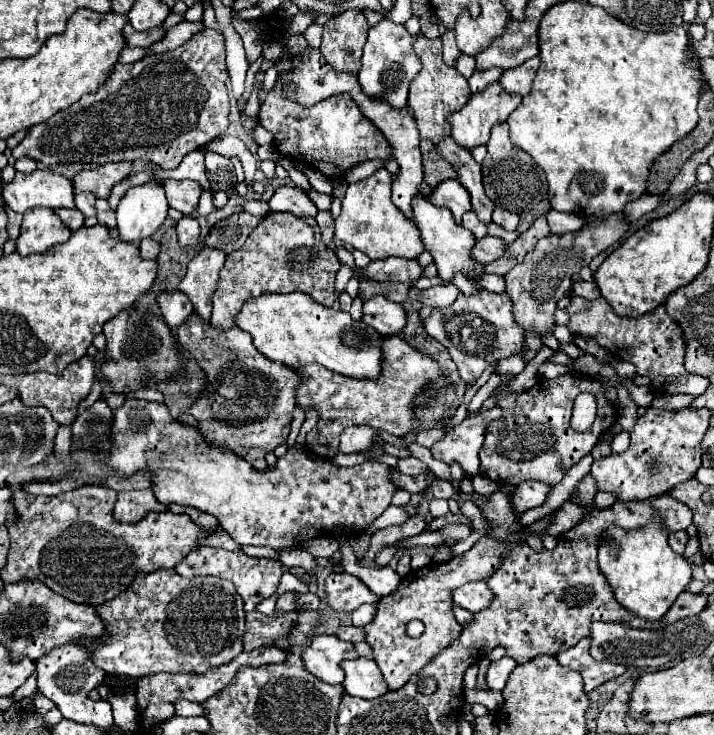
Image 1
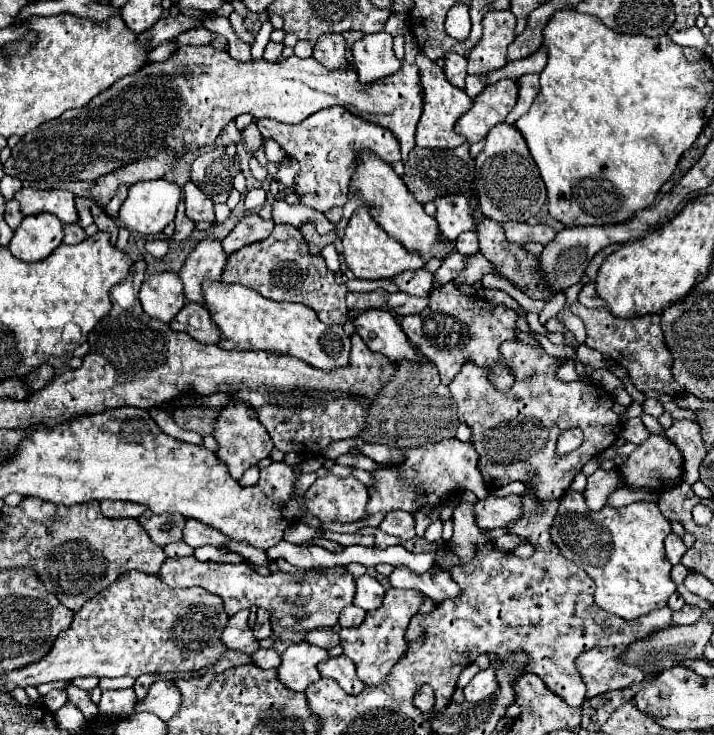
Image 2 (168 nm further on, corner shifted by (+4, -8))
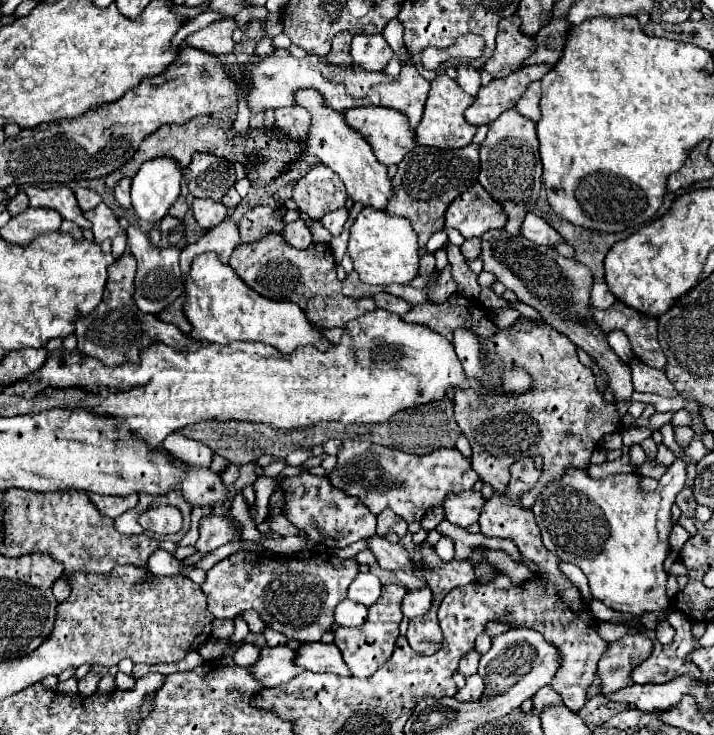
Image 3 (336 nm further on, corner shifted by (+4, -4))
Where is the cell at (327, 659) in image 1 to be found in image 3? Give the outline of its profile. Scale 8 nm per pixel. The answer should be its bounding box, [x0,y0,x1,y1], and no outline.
[251,646,303,688]

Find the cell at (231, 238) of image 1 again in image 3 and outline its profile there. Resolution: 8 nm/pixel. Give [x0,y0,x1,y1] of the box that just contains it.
[239,206,283,242]

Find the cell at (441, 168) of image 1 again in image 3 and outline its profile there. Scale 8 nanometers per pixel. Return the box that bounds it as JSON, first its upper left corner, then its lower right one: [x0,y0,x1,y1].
[389,144,479,248]

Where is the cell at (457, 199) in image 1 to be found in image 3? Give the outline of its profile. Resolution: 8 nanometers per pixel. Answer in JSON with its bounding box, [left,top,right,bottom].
[445,184,505,238]

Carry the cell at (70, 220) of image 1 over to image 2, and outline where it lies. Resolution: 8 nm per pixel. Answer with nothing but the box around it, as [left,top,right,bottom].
[63,224,85,244]

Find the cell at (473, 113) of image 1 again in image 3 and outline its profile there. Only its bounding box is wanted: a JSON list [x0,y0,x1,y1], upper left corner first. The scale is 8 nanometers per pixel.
[465,64,551,126]

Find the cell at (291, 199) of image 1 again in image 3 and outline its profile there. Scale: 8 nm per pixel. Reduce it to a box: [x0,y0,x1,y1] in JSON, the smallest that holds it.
[321,208,347,236]

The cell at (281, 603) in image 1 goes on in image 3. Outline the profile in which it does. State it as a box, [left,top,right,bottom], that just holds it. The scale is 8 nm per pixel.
[243,610,265,632]

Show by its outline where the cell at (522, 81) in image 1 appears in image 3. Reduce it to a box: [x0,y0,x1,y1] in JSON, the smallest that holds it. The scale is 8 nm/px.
[515,82,541,122]

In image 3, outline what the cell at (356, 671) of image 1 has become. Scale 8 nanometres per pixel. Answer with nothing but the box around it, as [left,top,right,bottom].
[297,644,351,676]

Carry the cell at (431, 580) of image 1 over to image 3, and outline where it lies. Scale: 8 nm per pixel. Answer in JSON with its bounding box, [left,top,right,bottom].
[335,584,409,678]

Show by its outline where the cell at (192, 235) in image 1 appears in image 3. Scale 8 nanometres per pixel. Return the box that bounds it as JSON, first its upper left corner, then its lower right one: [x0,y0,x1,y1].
[169,196,189,222]

